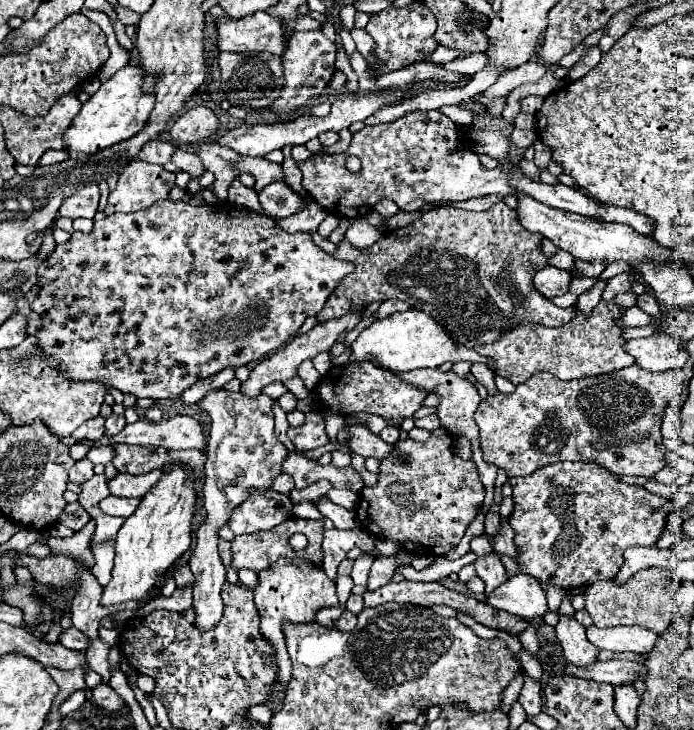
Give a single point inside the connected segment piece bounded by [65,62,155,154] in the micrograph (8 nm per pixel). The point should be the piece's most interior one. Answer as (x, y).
(120, 108)

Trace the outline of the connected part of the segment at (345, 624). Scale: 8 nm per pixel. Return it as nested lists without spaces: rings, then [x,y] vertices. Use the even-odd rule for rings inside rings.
[[[345,610],[345,612],[341,614],[341,618],[335,620],[335,628],[341,630],[341,632],[349,632],[349,630],[353,630],[355,624],[357,624],[357,616],[353,616],[349,610]]]

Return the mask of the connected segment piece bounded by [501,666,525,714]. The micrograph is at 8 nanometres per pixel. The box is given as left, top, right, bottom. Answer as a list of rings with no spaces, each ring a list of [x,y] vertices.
[[[521,666],[521,670],[519,674],[511,681],[509,687],[506,688],[505,692],[503,693],[501,709],[508,714],[511,706],[517,700],[519,692],[523,686],[523,676],[525,674],[525,670]]]

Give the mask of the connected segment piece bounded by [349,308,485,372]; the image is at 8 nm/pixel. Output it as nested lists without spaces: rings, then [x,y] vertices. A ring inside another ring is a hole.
[[[409,308],[407,312],[395,312],[393,316],[375,320],[369,328],[365,328],[357,336],[357,340],[352,344],[349,363],[366,362],[371,359],[371,356],[379,358],[379,362],[393,372],[405,372],[415,368],[437,368],[445,362],[461,362],[461,360],[483,362],[485,360],[473,348],[457,344],[437,320],[433,320],[429,314],[415,308]]]

